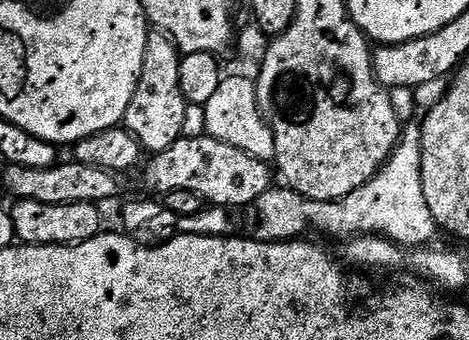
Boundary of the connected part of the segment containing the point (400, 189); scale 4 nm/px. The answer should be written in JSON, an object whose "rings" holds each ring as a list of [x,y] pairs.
{"rings":[[[405,126],[400,133],[392,156],[380,172],[366,185],[334,201],[306,199],[292,188],[276,185],[256,199],[253,238],[267,243],[287,242],[299,238],[306,229],[314,229],[328,237],[347,241],[361,235],[378,235],[405,249],[419,249],[431,244],[438,228],[426,205],[422,189],[422,141],[420,128]]]}

